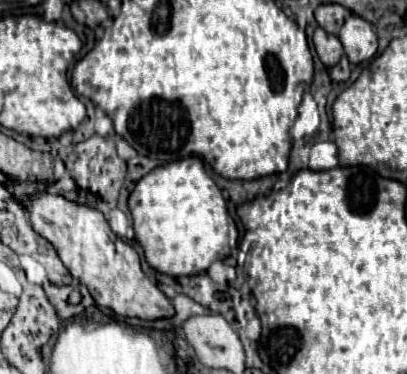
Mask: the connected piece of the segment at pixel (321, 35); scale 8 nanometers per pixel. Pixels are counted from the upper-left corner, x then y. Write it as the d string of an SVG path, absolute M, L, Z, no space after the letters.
M318 27L314 31L312 41L314 41L314 49L316 49L320 61L326 67L334 67L340 61L340 57L342 57L344 51L342 51L342 43L338 41L336 35L330 35L330 33L322 31L322 27Z

